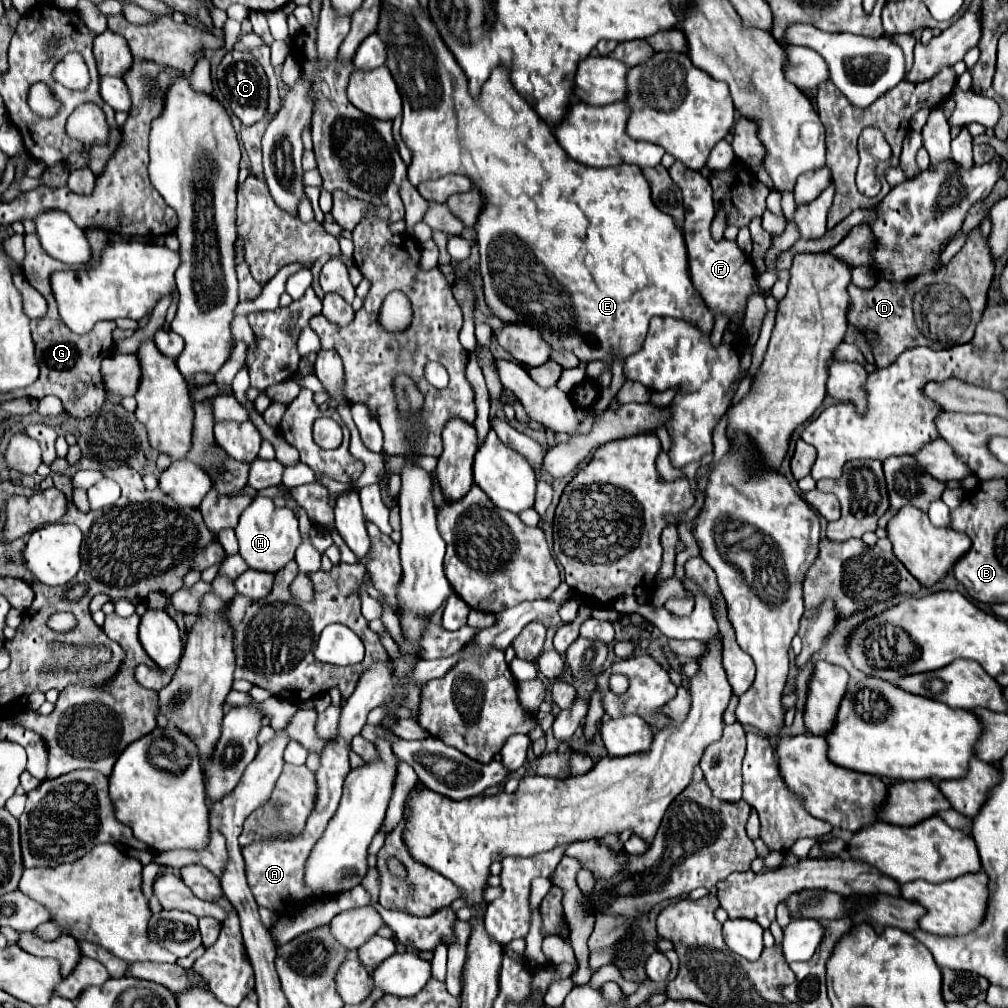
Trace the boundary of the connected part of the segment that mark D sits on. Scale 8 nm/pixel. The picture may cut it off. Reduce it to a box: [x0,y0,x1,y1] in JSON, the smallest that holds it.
[848,276,942,368]

